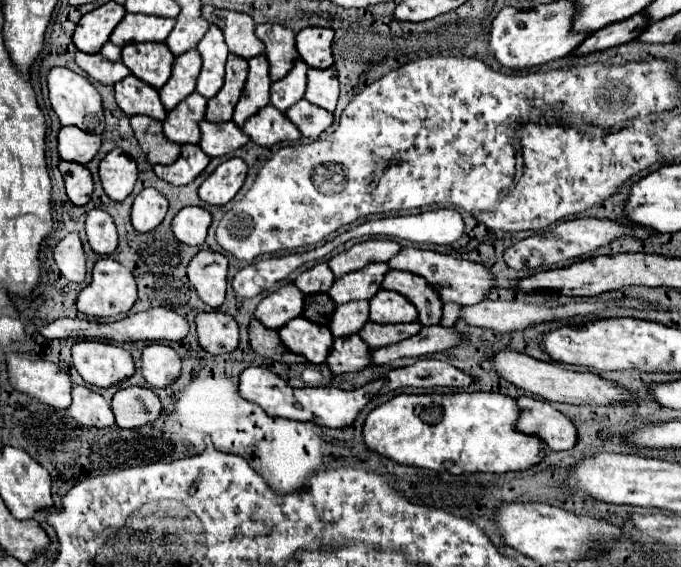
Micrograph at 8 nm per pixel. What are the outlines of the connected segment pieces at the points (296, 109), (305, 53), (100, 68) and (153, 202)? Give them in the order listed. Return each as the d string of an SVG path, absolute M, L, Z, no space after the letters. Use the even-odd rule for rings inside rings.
M300 99L298 103L294 103L286 111L286 115L300 129L300 133L310 139L320 137L320 133L324 133L332 125L332 113L326 109L320 109L318 105L306 99Z
M306 27L296 35L296 47L300 57L316 69L332 67L332 37L334 31L328 27Z
M76 51L76 63L88 73L88 77L104 85L114 85L118 79L124 79L130 73L130 69L122 61L108 61L100 53L90 55Z
M144 189L132 205L132 225L136 231L146 233L162 223L168 211L166 197L156 189Z

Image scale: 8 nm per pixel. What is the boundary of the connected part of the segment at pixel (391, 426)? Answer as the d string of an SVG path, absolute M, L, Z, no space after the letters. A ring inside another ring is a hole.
M446 393L446 395L396 395L376 407L364 423L364 441L370 449L402 465L460 473L508 473L538 465L544 441L516 431L520 407L502 393ZM430 409L442 409L438 423L424 423Z

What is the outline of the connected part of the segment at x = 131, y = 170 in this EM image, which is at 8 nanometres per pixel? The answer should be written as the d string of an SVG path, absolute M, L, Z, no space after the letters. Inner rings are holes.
M120 149L110 151L100 163L100 179L110 199L124 201L132 193L132 187L138 179L138 169L134 159Z

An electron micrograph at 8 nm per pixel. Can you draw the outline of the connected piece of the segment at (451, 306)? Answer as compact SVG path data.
M446 303L446 305L444 305L444 317L442 317L440 323L452 327L452 325L460 319L460 307L462 307L462 305L458 305L458 303Z

